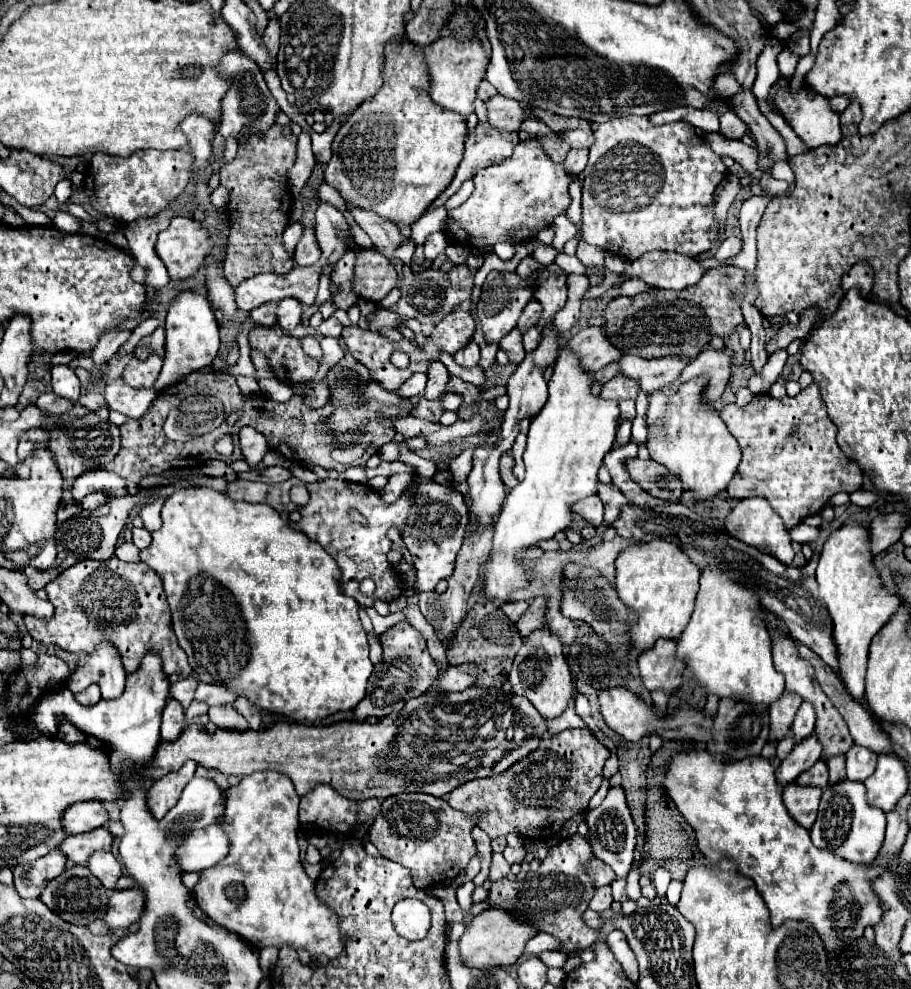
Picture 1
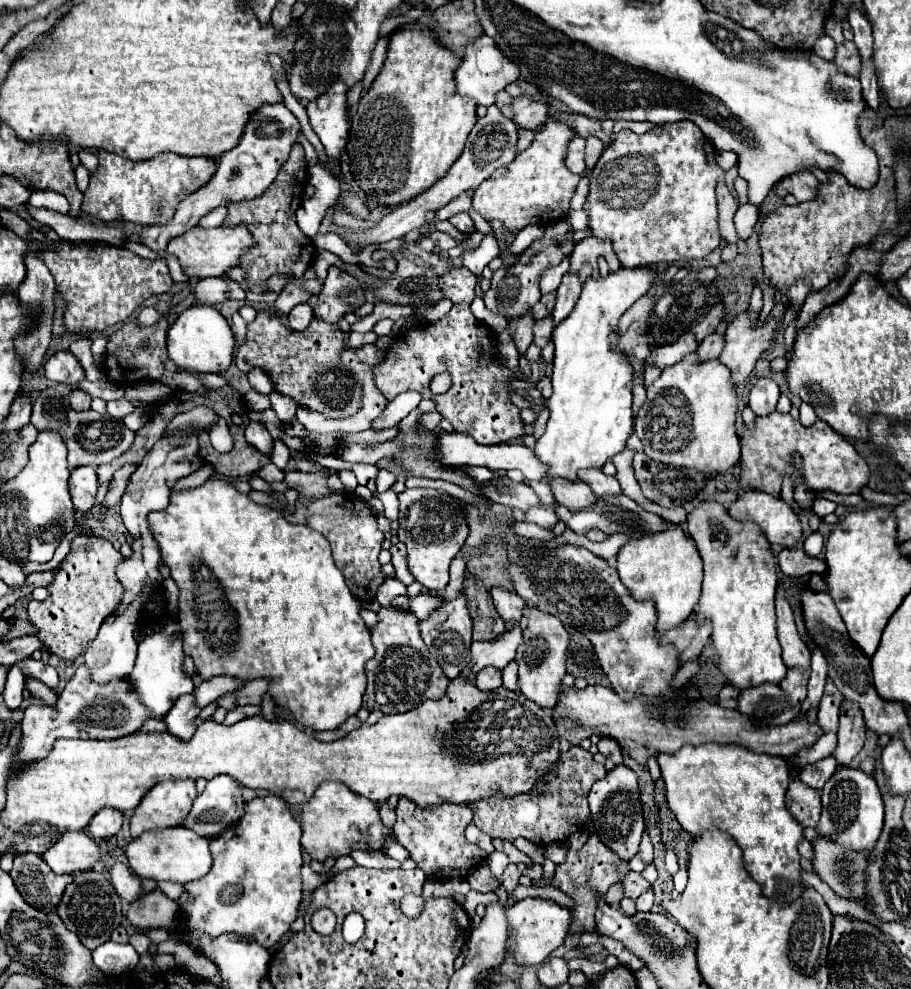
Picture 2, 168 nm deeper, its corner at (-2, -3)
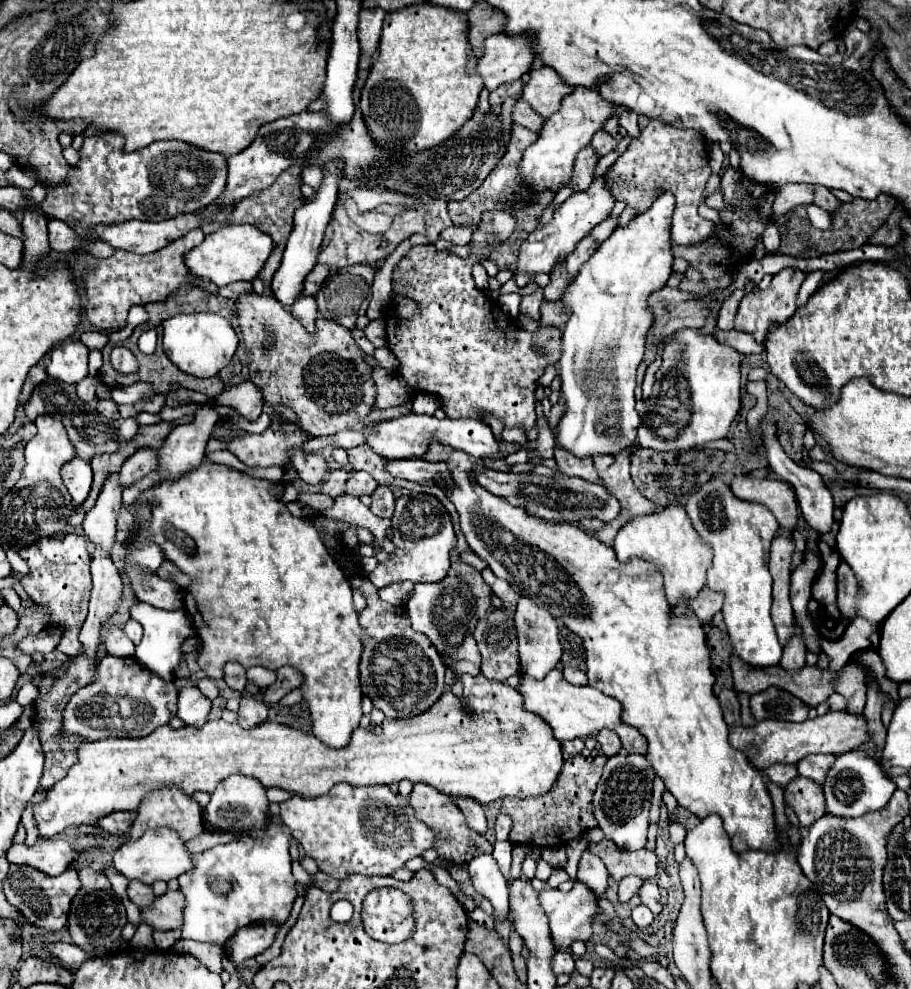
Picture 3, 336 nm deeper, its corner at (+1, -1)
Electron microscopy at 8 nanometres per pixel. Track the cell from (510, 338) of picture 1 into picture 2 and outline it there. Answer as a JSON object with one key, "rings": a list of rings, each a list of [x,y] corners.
{"rings":[[[531,311],[521,315],[521,319],[509,321],[509,333],[513,335],[513,341],[519,351],[525,351],[533,343],[533,323],[535,323],[535,319],[533,319]]]}

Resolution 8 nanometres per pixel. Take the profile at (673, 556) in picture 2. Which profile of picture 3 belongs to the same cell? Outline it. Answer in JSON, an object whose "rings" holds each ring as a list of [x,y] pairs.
{"rings":[[[666,507],[662,513],[652,513],[648,517],[636,517],[618,531],[614,541],[614,551],[618,561],[628,563],[632,557],[640,557],[654,563],[664,577],[664,591],[670,607],[680,601],[688,603],[706,585],[706,569],[710,567],[710,549],[698,537],[692,527],[684,507]]]}

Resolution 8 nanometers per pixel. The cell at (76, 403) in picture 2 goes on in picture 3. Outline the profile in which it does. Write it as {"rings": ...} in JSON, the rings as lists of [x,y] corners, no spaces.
{"rings":[[[86,377],[86,379],[82,379],[82,381],[78,383],[76,393],[78,393],[78,397],[80,397],[84,403],[94,401],[94,385],[96,385],[96,381],[94,381],[92,377]]]}

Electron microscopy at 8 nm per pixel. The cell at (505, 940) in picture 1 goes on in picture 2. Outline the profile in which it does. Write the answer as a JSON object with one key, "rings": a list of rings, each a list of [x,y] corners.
{"rings":[[[529,897],[517,901],[515,907],[507,909],[507,921],[509,921],[509,929],[515,931],[515,935],[509,937],[509,951],[513,953],[515,961],[519,965],[541,965],[551,955],[551,951],[563,945],[565,939],[569,937],[571,911],[567,907],[557,905],[555,901]]]}

